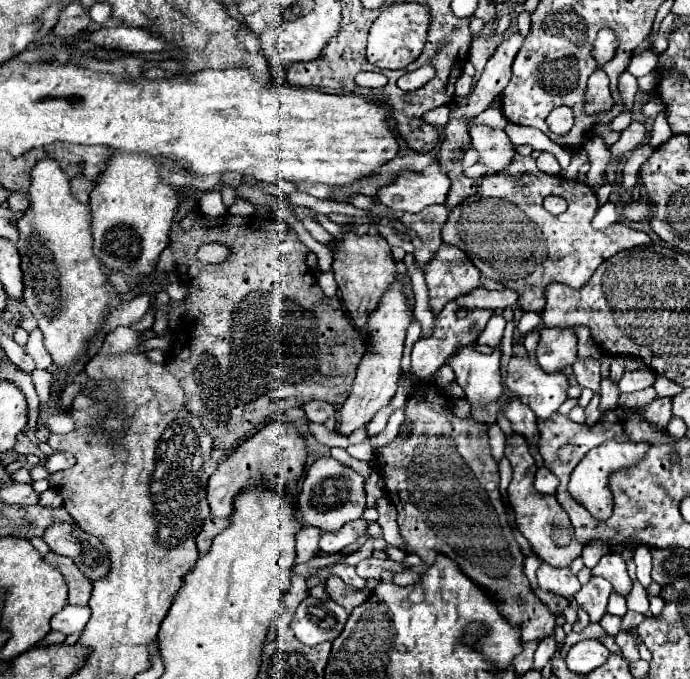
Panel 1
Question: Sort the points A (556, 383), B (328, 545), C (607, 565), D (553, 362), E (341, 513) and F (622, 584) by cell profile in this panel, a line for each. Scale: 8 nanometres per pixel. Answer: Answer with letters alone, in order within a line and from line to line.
A
B
C F
D
E

